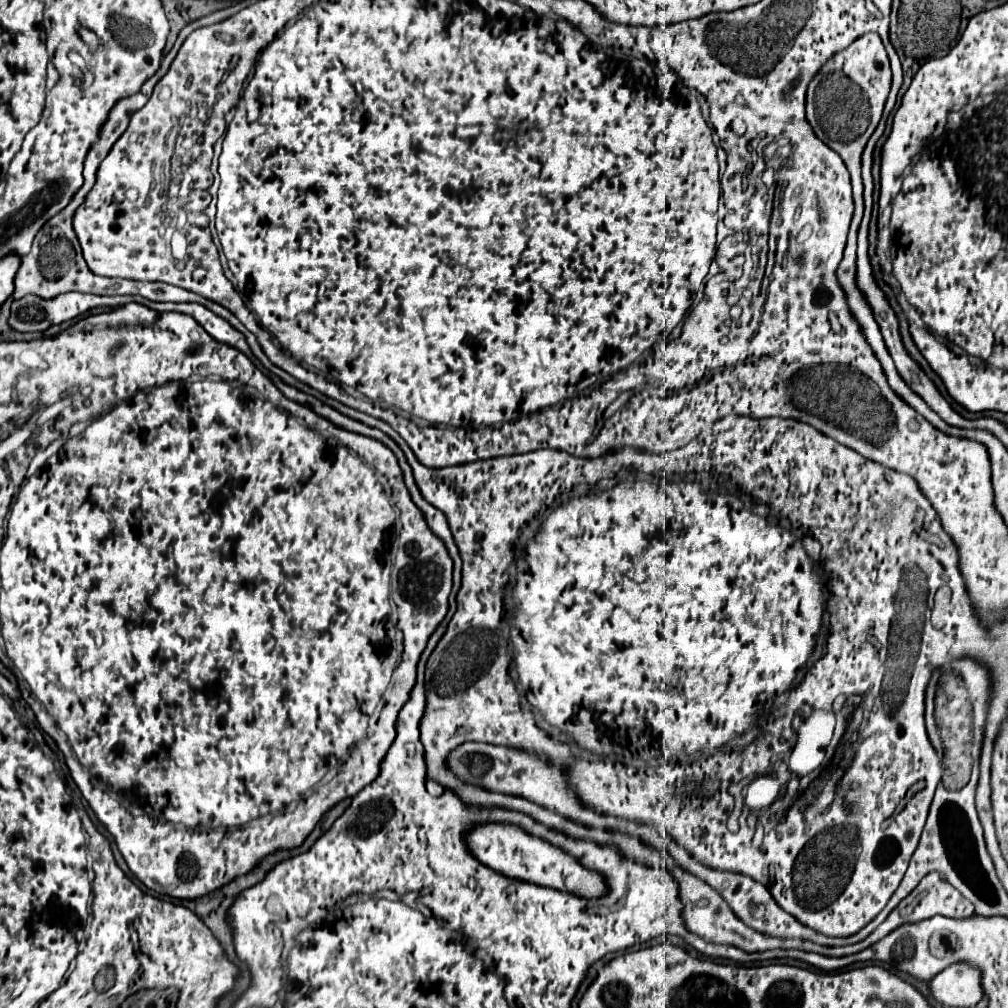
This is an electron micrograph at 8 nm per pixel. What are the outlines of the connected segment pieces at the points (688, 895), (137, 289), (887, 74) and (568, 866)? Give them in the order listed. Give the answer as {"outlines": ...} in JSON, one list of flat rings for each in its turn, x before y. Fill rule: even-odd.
{"outlines":[[[673,867,671,871,673,879,677,881,679,885,679,899,683,903,683,921,685,921,685,927,687,931,699,935,701,939,709,941,709,943,719,943,719,945,733,945,733,947,739,947,747,953,753,953,753,951,767,951,767,949,801,949,801,951,813,951,813,953,819,953,819,955,827,955,827,957,843,957,843,955,853,955,853,953,859,953,867,947,871,947,873,943,877,943,879,939,883,939,885,935,889,935,893,929,901,927,901,925,907,925,907,923,915,923,915,889,911,895,907,895,907,907,905,911,901,913,901,903,889,913,889,917,867,937,863,939,861,943,855,943,855,945,847,945,847,947,821,947,821,945,815,945,811,941,801,941,801,939,777,939,777,937,767,937,767,935,761,935,753,929,749,929,745,923,741,923,733,911,729,909,729,905,725,903,725,899,715,891,711,889,707,883,699,883,697,877,689,875,687,871,683,871,681,867]],[[87,177,83,187,73,195,69,205,59,211,55,217,51,217,41,231,37,233,37,241,33,241,33,249,21,259,21,267,15,277,15,293,13,297,25,297,25,295,39,295,43,299,55,299,57,295,71,293,71,291,83,291,83,293,93,293,93,295,141,295,149,301,173,301,173,303,183,303,183,301,195,301,205,305,205,297,191,293,187,289,167,285,167,283,143,283,143,281,127,281,127,279,109,279,109,277,99,277,93,275,87,267,83,267,85,259,81,255,79,241,75,237,71,217,75,209,81,205,83,197,87,193]],[[867,33,847,49,837,53,833,59,825,63,825,67,815,75,807,89,807,121,811,123,815,135,829,145,833,151,841,155,845,161,851,183,853,183,853,201,855,201,855,215,849,229,849,239,845,247,843,261,839,271,857,271,857,229,863,219,863,179,861,179,861,155,863,149,873,135,875,127,879,125,887,95,891,89,891,67,885,47,877,33]],[[503,823,479,825,467,833,467,845,481,863,485,863,487,867,491,867,503,875,509,875,509,877,515,877,521,881,531,881,531,883,555,887,561,891,573,891,579,897,587,897,587,899,601,897,607,891,603,877,599,873,581,867,571,855,563,853,561,849,553,847,547,841,541,841,541,839,525,833,517,825,503,825]]]}

